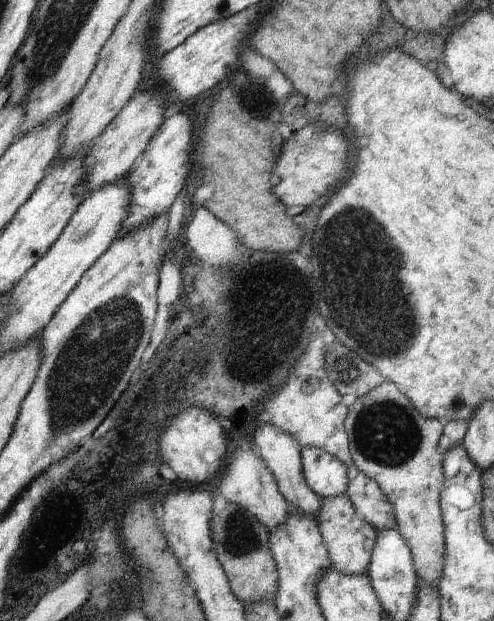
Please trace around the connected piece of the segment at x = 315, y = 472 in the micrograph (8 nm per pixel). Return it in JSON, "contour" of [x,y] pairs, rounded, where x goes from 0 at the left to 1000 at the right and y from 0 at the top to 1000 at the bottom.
{"contour":[[[607,721],[615,776],[644,802],[698,797],[702,763],[682,738],[648,721]]]}

